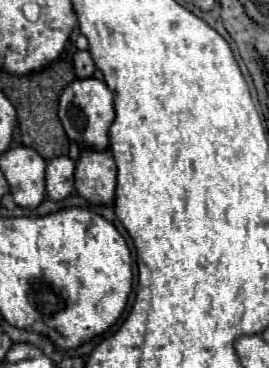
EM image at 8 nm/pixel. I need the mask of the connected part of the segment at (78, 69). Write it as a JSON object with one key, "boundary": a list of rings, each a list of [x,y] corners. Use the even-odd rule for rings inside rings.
{"boundary":[[[87,50],[77,52],[77,54],[73,56],[73,64],[75,64],[75,74],[77,74],[77,78],[91,78],[93,72],[95,72],[95,62],[93,62],[93,58],[89,56]]]}

